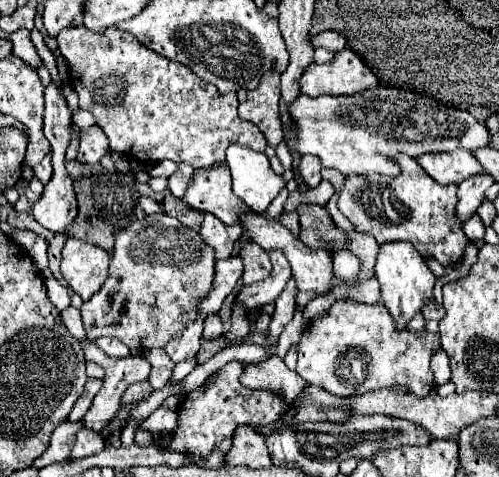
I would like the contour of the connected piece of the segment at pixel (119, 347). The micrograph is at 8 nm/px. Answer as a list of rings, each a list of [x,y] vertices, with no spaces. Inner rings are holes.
[[[99,338],[95,344],[107,356],[113,356],[113,358],[125,358],[125,356],[129,356],[129,348],[121,340],[117,340],[117,338]]]

